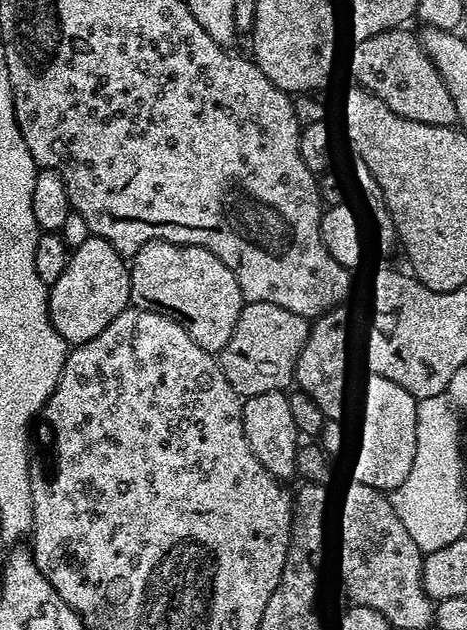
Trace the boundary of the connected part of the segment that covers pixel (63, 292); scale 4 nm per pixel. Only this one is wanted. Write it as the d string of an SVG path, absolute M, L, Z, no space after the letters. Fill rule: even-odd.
M90 236L83 243L72 246L59 279L47 289L47 314L54 332L62 337L66 346L82 345L115 315L129 305L129 275L126 262L101 237Z

